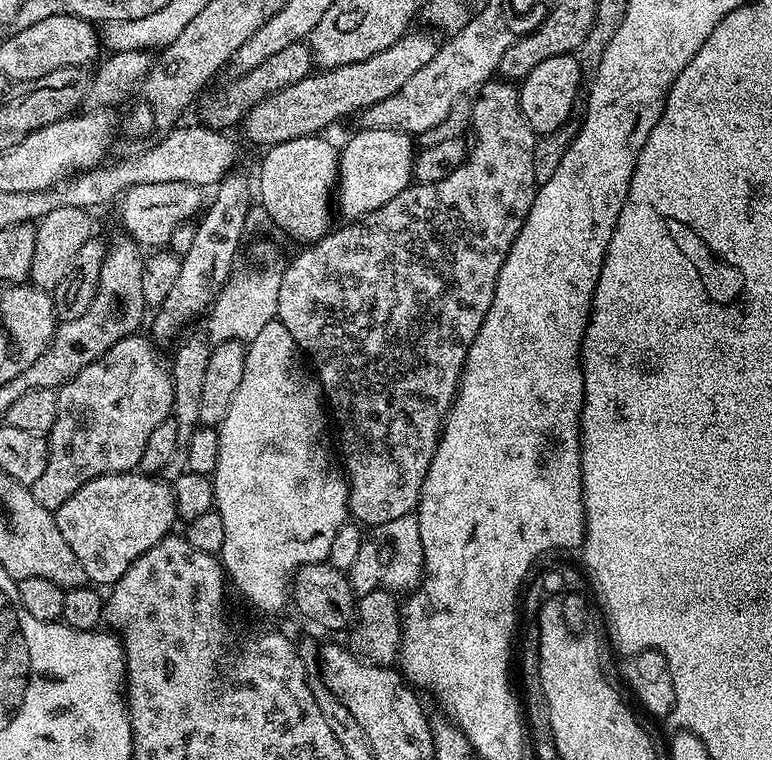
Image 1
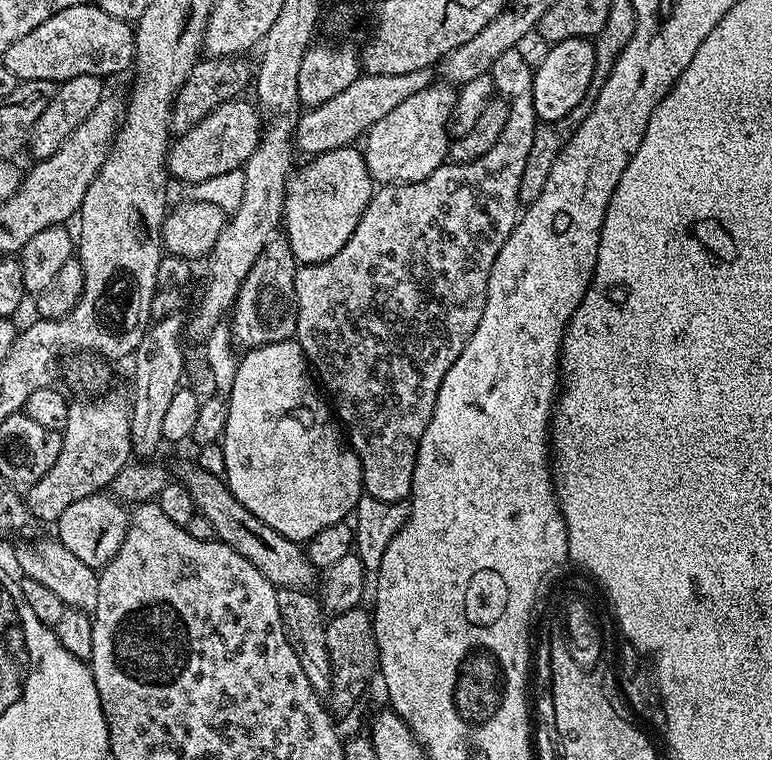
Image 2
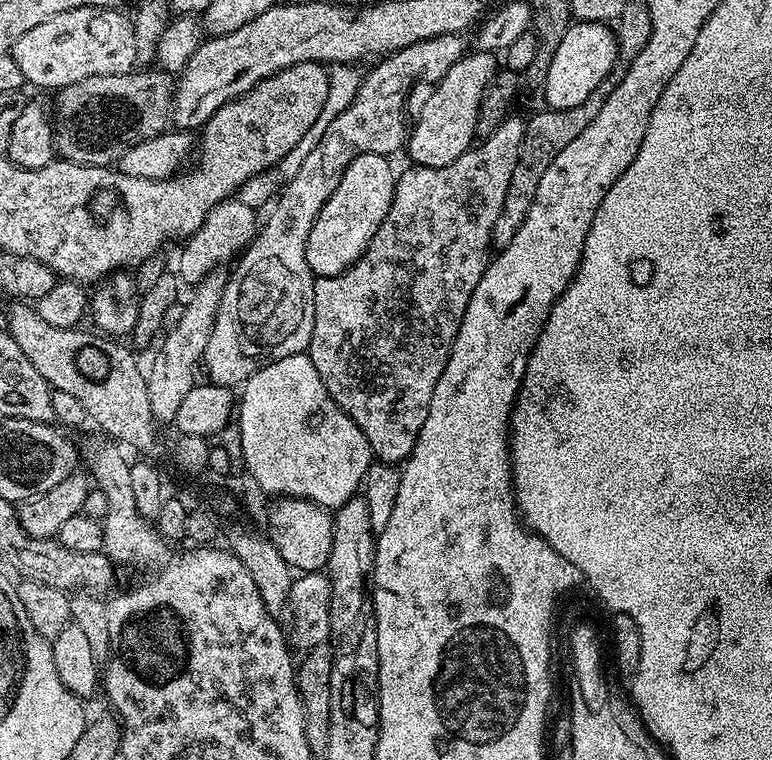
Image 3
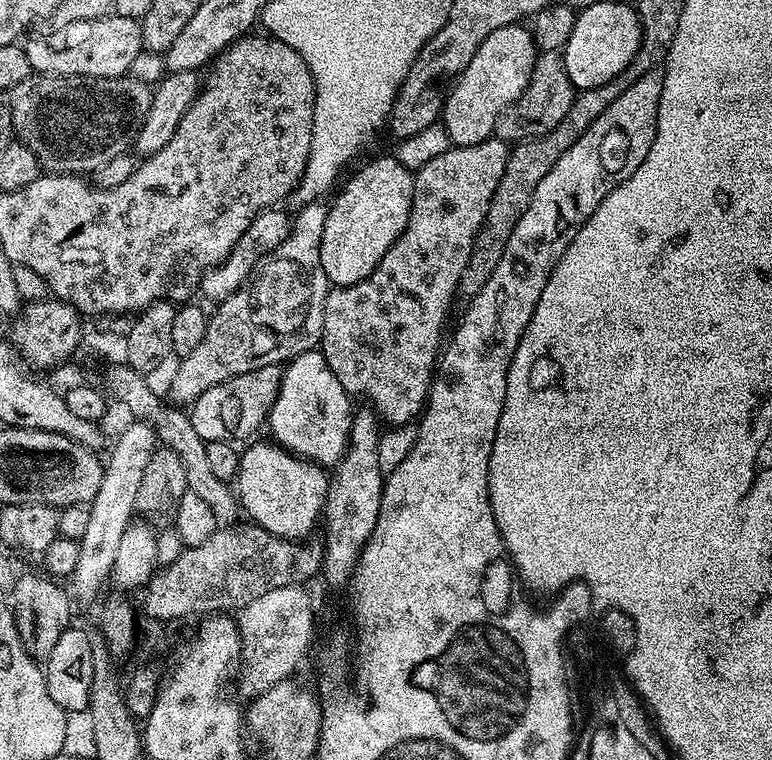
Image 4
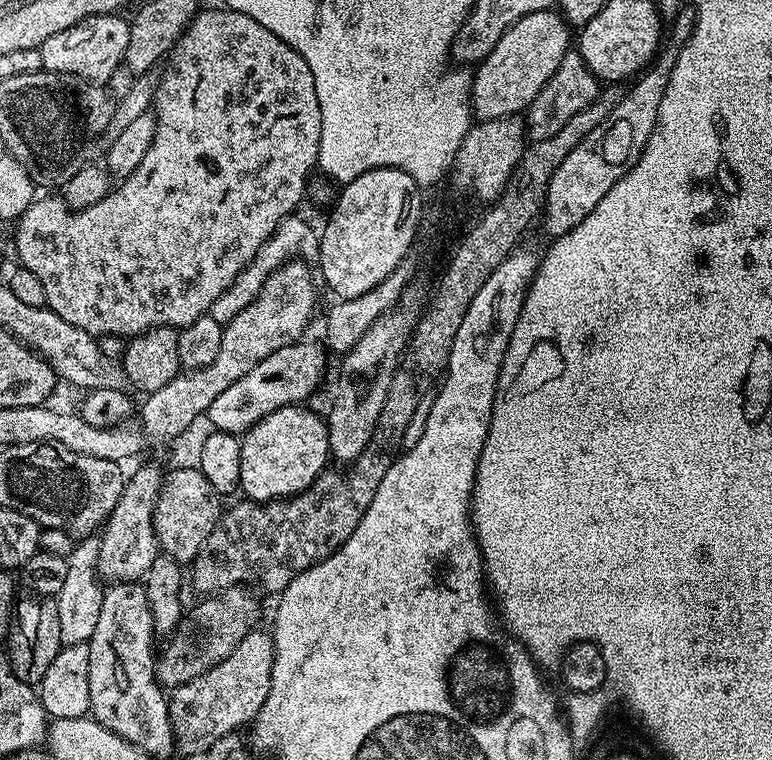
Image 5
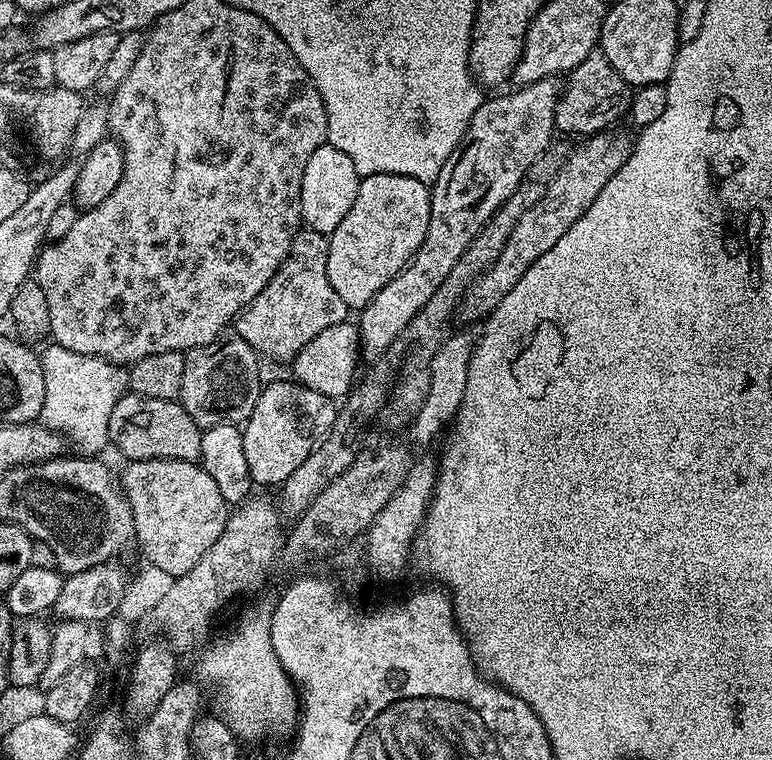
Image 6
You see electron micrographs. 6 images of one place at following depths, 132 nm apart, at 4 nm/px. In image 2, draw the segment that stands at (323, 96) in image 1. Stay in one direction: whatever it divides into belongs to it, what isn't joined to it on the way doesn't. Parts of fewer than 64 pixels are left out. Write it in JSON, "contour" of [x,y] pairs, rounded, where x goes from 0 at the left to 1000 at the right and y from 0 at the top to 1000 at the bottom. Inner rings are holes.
{"contour":[[[307,129],[288,134],[276,147],[267,150],[256,166],[241,171],[241,176],[227,180],[218,196],[218,230],[224,238],[234,237],[240,245],[256,239],[267,239],[267,234],[282,234],[282,229],[293,229],[304,221],[315,222],[316,214],[329,203],[339,183],[339,147],[325,130]]]}

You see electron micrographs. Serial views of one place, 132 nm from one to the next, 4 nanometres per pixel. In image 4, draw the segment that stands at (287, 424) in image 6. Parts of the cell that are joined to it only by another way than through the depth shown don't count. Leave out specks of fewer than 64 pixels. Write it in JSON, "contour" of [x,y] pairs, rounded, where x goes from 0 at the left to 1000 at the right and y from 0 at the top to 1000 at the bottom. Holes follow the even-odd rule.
{"contour":[[[333,578],[333,584],[323,583],[321,591],[311,595],[311,617],[303,633],[303,649],[310,659],[310,667],[315,678],[325,688],[343,695],[350,703],[355,703],[367,711],[392,712],[404,700],[404,693],[411,693],[420,672],[420,657],[425,649],[426,622],[416,612],[394,605],[390,600],[382,600],[356,582],[346,578]]]}

